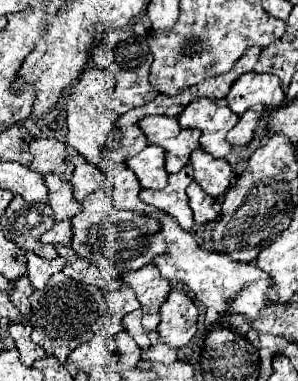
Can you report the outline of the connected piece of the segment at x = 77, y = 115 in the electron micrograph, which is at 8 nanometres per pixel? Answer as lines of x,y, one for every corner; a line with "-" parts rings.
87,68
79,82
73,86
73,94
67,98
67,144
73,146
87,162
101,162
101,148
109,136
115,136
115,114
111,110
111,94
115,78
107,68

